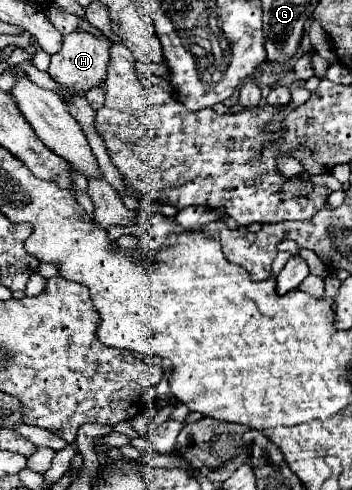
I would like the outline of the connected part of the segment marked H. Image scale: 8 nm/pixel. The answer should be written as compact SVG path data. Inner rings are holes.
M75 31L65 37L61 51L51 57L51 65L49 65L47 73L51 75L51 79L55 83L59 83L57 95L61 95L61 99L65 103L69 103L71 97L83 95L85 91L89 91L105 81L107 63L109 63L109 39L97 39L85 31Z

